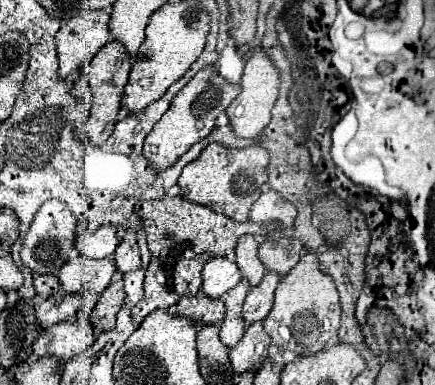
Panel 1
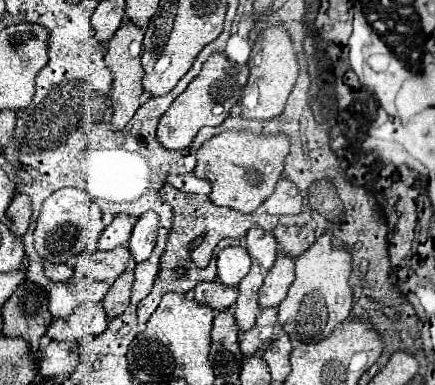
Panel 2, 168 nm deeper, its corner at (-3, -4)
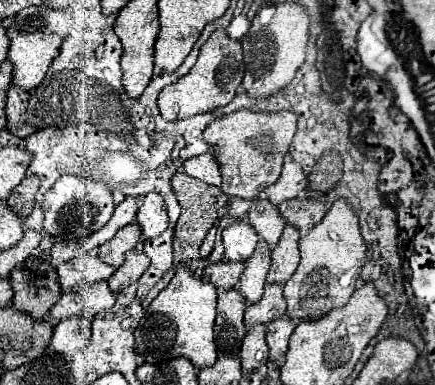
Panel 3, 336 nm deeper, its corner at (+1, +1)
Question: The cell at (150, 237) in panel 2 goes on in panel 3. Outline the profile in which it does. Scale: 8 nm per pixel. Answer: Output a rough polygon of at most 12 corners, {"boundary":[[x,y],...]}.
{"boundary":[[149,192],[137,212],[145,238],[159,236],[169,218],[163,196]]}

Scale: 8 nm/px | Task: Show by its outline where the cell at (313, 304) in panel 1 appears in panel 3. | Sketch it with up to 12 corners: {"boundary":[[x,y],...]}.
{"boundary":[[343,198],[301,236],[287,314],[347,304],[367,256]]}

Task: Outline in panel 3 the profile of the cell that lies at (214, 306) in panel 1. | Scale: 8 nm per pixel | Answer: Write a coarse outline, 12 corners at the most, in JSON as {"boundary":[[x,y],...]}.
{"boundary":[[209,264],[203,278],[217,290],[235,288],[245,264]]}

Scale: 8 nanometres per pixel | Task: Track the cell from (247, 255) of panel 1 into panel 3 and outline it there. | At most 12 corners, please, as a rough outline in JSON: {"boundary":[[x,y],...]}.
{"boundary":[[257,198],[249,222],[271,246],[281,238],[285,220],[267,198]]}

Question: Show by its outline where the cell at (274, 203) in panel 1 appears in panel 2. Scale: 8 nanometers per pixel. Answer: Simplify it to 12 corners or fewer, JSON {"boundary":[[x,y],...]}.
{"boundary":[[279,179],[263,203],[271,215],[297,215],[301,195],[291,181]]}

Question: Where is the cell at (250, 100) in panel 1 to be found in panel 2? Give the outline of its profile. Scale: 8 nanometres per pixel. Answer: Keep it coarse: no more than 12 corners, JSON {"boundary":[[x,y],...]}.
{"boundary":[[283,27],[253,45],[241,117],[281,115],[297,79]]}

